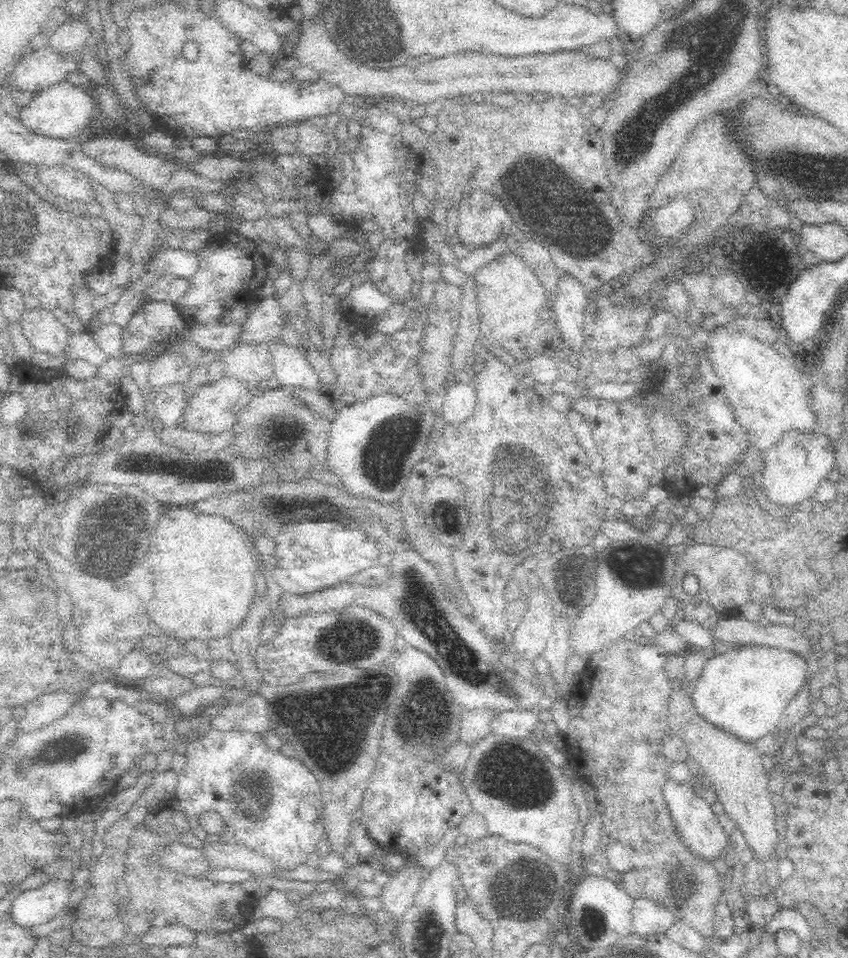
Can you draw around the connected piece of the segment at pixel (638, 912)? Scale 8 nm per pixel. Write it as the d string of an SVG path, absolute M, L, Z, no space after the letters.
M646 897L633 900L631 916L632 930L640 936L666 932L668 926L676 919L660 903Z

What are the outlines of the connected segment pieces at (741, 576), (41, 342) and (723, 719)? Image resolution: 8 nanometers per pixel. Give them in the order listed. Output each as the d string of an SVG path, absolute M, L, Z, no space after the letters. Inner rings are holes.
M693 539L687 541L686 552L676 561L676 572L673 573L673 584L671 594L682 602L700 602L702 600L711 602L719 614L736 613L741 605L749 601L749 592L752 590L752 578L754 572L750 570L748 561L744 560L738 552L716 548L716 546L700 544ZM686 574L696 576L699 582L699 592L688 595L682 588L682 579Z
M30 308L20 316L20 324L24 328L24 336L34 348L50 354L64 350L66 328L47 308Z
M770 646L732 647L706 662L700 682L694 688L698 712L716 726L738 734L744 740L758 740L776 726L784 708L796 700L798 692L814 677L806 657L782 648Z

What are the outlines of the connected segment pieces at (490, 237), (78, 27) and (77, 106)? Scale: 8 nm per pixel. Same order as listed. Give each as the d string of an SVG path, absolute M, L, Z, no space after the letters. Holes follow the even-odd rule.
M478 188L462 198L458 206L458 234L461 243L470 249L495 242L512 228L510 212L492 192Z
M82 16L81 18L72 18L68 22L61 24L60 28L57 28L56 32L50 36L48 43L53 51L77 56L83 49L85 41L92 35L91 27ZM81 19L85 20L84 24L80 24ZM74 22L78 22L78 24L74 24Z
M68 82L54 83L46 90L34 94L28 106L22 110L22 124L35 134L50 137L78 138L84 136L86 128L93 124L94 93L86 92L82 86Z

